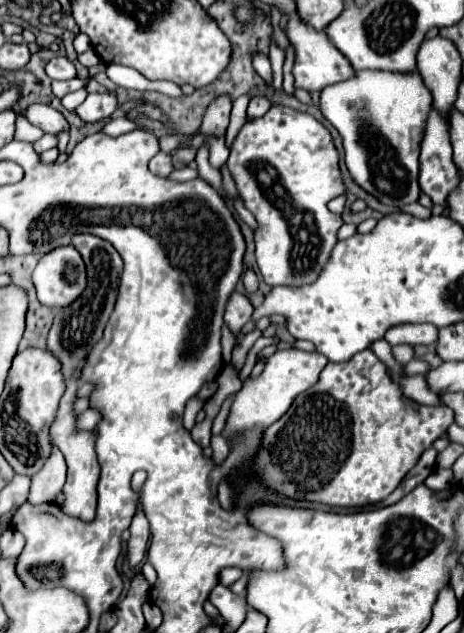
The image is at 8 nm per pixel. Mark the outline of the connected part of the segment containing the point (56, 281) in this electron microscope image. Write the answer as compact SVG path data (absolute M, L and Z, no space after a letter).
M73 245L45 253L33 271L37 297L43 305L59 309L75 301L85 289L85 265Z

